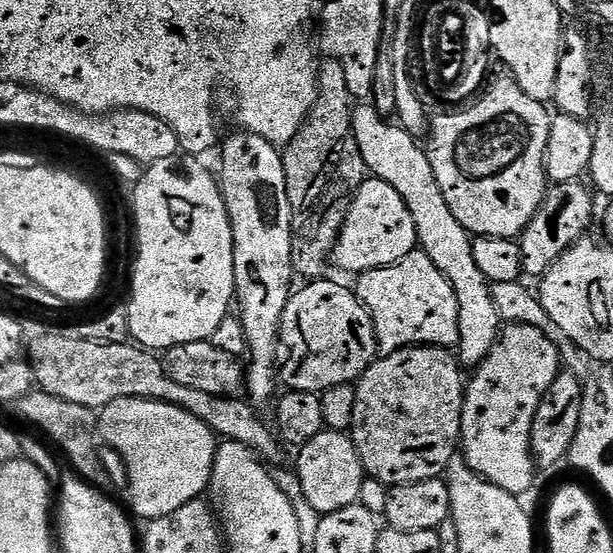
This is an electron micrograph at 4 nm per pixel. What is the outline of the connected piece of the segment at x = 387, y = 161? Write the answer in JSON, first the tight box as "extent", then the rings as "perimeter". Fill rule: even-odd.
{"extent":[351,102,501,368],"perimeter":[[[365,102],[352,109],[351,124],[361,156],[370,173],[390,184],[403,197],[415,222],[420,249],[430,256],[431,262],[452,285],[459,306],[460,340],[457,354],[466,367],[469,365],[469,368],[476,368],[497,342],[501,321],[490,298],[490,283],[474,262],[472,237],[447,207],[442,189],[431,169],[429,155],[418,139],[400,125],[382,117],[372,105]]]}

